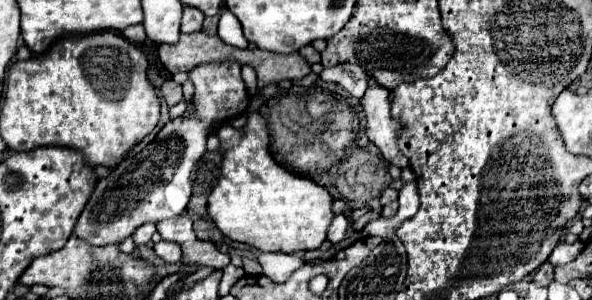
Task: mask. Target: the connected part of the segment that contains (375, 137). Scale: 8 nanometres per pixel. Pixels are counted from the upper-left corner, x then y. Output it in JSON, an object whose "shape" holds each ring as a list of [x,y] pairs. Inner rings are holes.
{"shape":[[[367,75],[367,91],[361,97],[361,107],[367,117],[365,133],[371,143],[379,147],[383,157],[397,167],[409,167],[409,159],[399,151],[397,137],[401,133],[401,123],[391,117],[391,91],[381,85],[373,85],[371,77]]]}

